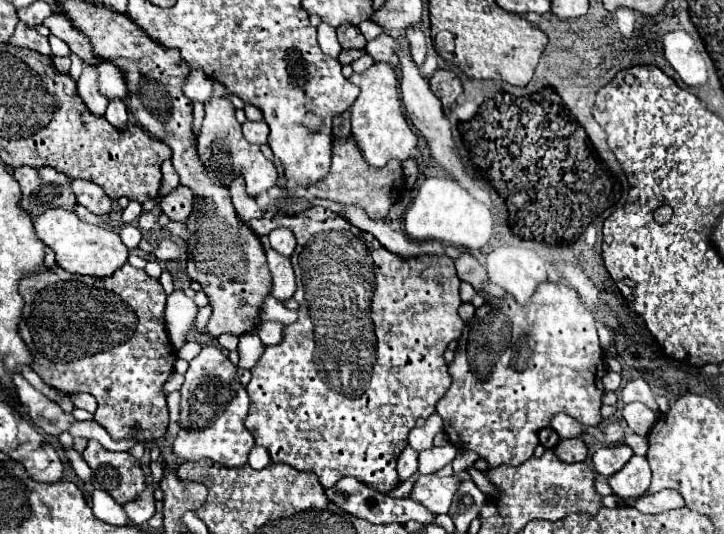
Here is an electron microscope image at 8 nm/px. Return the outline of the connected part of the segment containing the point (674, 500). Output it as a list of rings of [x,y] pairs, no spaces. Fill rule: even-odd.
[[[663,489],[659,493],[653,493],[653,495],[647,495],[647,497],[641,495],[633,503],[633,507],[641,513],[663,513],[663,511],[679,509],[683,505],[685,505],[683,497],[675,489]]]

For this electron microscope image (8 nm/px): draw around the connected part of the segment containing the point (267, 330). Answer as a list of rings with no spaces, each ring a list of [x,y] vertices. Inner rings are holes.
[[[261,323],[259,325],[259,337],[265,345],[275,345],[283,339],[283,325],[281,323]]]

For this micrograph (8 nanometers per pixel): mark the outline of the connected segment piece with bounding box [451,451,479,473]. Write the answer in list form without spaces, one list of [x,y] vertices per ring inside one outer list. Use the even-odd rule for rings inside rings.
[[[459,451],[459,455],[457,455],[457,457],[455,457],[455,461],[451,463],[451,465],[453,465],[453,471],[455,471],[455,473],[461,473],[461,471],[465,471],[467,467],[471,467],[477,459],[479,459],[479,457],[475,457],[473,453]]]

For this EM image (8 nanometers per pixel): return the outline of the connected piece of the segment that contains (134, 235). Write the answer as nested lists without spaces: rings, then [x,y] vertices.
[[[133,223],[123,225],[121,231],[119,231],[119,235],[121,235],[123,243],[127,245],[127,249],[135,249],[135,247],[139,245],[139,241],[141,241],[141,231],[139,231],[139,227],[133,225]]]

